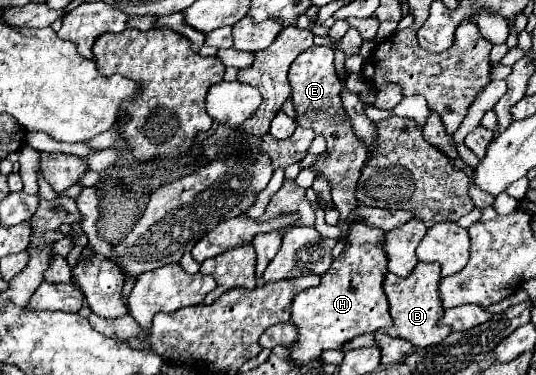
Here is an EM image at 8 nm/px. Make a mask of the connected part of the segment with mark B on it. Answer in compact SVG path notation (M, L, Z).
M418 263L408 277L398 277L394 273L386 273L382 289L390 303L390 315L394 325L384 329L384 333L392 337L402 337L416 347L428 347L440 343L450 329L438 327L442 317L442 301L438 301L438 283L440 283L440 265L434 263Z

